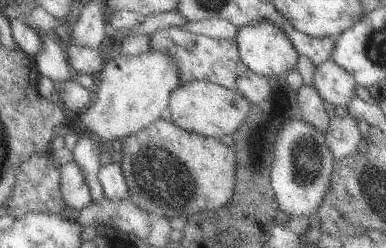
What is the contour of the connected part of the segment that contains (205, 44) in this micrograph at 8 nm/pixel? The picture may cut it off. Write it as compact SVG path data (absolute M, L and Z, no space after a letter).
M181 27L160 28L151 35L149 51L165 53L180 70L180 84L189 81L211 81L236 90L237 79L248 70L238 53L236 39L218 39L187 32Z

